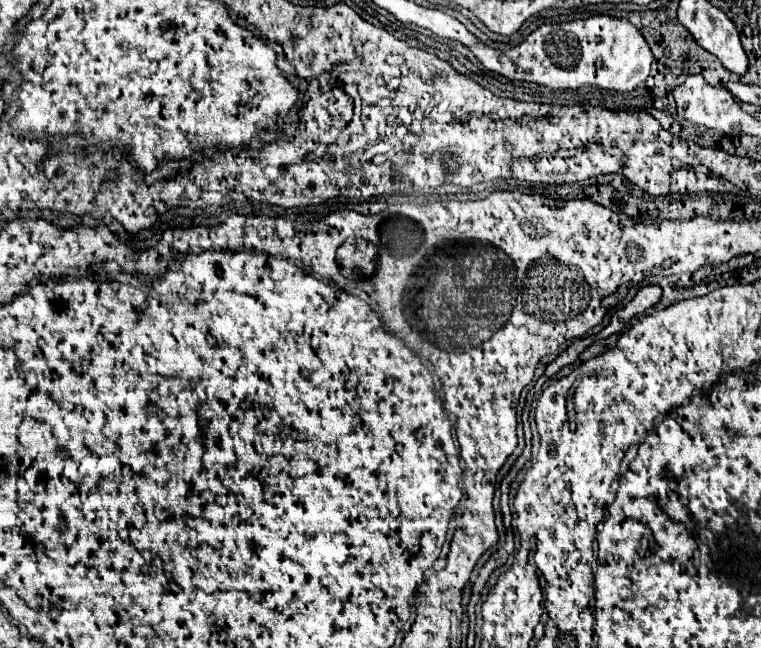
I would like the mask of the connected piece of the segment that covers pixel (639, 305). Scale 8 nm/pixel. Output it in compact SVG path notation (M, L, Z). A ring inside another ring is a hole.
M658 285L642 287L642 289L636 293L636 297L634 297L624 309L620 309L616 315L618 315L618 319L620 319L622 323L628 323L632 317L642 315L646 309L654 307L654 305L660 301L660 297L662 297L662 289L660 289Z

